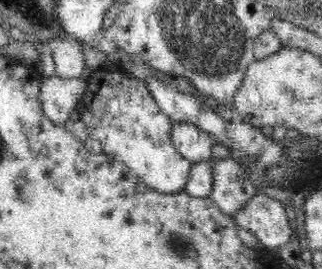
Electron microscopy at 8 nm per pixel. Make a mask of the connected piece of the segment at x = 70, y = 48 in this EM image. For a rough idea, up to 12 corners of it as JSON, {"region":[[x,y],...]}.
{"region":[[76,39],[45,45],[56,63],[56,75],[80,78],[86,67]]}

